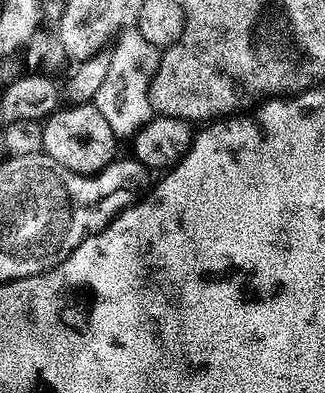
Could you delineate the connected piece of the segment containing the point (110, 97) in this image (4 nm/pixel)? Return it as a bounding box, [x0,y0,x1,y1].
[92,28,162,140]

